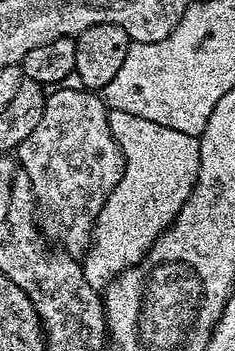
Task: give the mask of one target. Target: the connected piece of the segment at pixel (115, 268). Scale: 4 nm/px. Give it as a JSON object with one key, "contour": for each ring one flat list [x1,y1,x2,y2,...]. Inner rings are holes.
{"contour":[[110,111,109,116,110,132,122,148,126,164,116,189,112,189,108,201,104,201,104,209,100,209,90,245,80,259,88,285,99,289,146,256,146,250,180,213,200,169,200,149,195,136,176,133,176,129,144,121,144,117,132,117,132,113]]}

